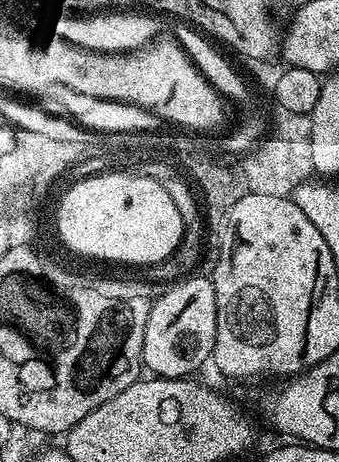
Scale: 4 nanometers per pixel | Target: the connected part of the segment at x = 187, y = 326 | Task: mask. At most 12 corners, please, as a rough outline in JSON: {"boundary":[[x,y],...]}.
{"boundary":[[208,276],[153,301],[142,366],[188,378],[213,355],[217,308]]}

